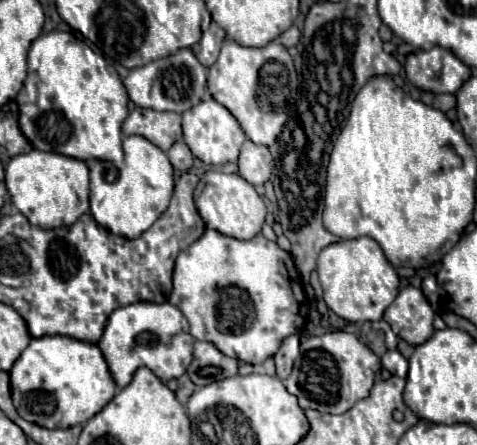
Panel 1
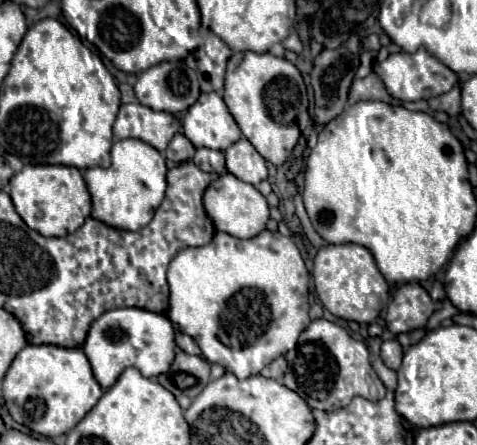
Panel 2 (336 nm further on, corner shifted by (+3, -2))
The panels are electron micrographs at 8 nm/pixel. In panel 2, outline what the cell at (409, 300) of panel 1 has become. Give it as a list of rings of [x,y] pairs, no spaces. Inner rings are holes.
[[[405,283],[397,288],[393,301],[387,307],[385,323],[395,335],[425,327],[435,311],[434,302],[420,283]]]

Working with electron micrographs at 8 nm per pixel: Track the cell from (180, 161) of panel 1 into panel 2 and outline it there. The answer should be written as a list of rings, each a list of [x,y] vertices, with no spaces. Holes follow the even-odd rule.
[[[177,133],[165,151],[165,157],[173,163],[189,161],[189,159],[193,159],[193,155],[195,155],[195,147],[183,133]]]

